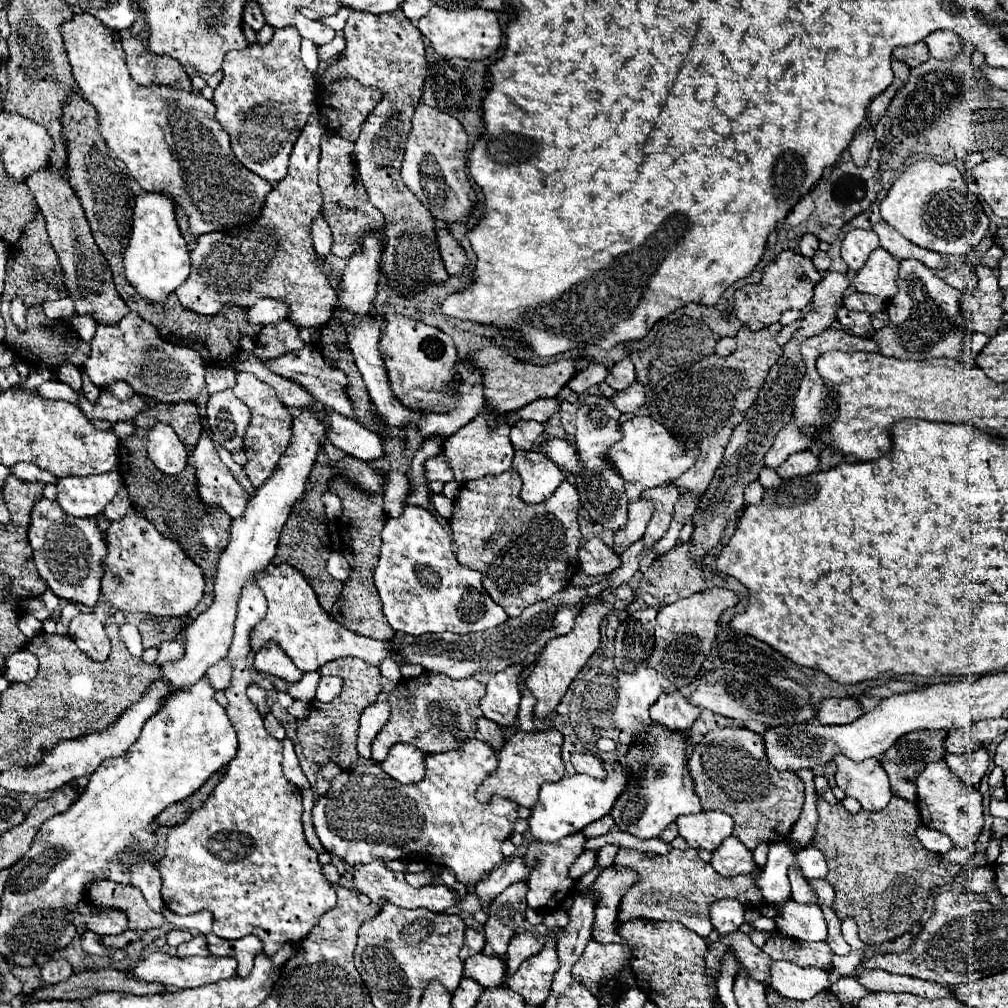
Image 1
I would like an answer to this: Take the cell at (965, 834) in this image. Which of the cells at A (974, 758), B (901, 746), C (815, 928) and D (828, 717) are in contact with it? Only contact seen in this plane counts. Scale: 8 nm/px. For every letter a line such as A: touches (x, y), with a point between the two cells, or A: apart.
A: touches (956, 776)
B: touches (921, 772)
C: apart
D: apart

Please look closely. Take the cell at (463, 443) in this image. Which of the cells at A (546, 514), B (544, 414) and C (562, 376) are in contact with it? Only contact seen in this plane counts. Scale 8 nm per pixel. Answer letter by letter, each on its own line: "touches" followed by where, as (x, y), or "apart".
A: touches (486, 476)
B: touches (504, 421)
C: touches (495, 409)

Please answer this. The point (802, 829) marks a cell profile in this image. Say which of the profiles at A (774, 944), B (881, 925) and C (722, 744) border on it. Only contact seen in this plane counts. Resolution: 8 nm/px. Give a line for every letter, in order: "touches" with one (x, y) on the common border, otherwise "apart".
A: apart
B: touches (817, 821)
C: touches (802, 804)

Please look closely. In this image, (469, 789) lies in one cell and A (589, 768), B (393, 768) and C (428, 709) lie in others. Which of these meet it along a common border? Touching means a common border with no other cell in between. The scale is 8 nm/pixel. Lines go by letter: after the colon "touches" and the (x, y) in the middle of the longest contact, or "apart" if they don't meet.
A: apart
B: touches (402, 782)
C: touches (451, 749)

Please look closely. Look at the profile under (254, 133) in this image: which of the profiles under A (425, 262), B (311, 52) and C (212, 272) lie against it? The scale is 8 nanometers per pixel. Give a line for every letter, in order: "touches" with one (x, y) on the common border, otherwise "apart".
A: touches (314, 81)
B: touches (301, 58)
C: touches (291, 151)

